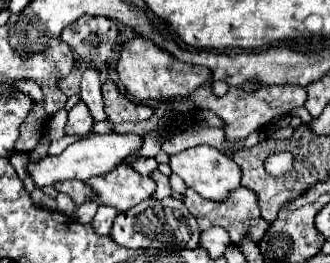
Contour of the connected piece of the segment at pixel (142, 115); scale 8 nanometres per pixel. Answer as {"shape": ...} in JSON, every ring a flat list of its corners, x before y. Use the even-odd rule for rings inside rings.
{"shape":[[107,80,101,86,101,92,103,92,105,112,109,116,109,122,115,122,115,124,127,122,127,120,139,122,139,120,149,120,153,114,153,108,145,104,135,104,125,94,121,94,113,80]]}

